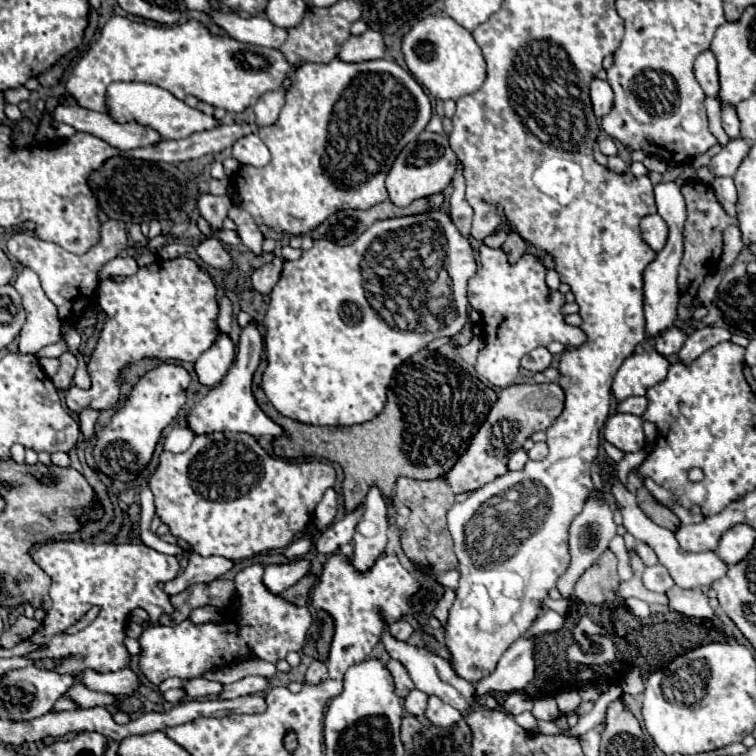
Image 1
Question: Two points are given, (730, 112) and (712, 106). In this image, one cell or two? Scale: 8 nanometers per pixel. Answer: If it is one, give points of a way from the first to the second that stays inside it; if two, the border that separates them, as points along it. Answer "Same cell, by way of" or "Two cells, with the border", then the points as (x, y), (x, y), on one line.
Two cells, with the border (722, 105), (721, 124), (724, 128), (724, 131), (726, 132), (726, 135), (728, 135), (728, 137), (731, 140)

